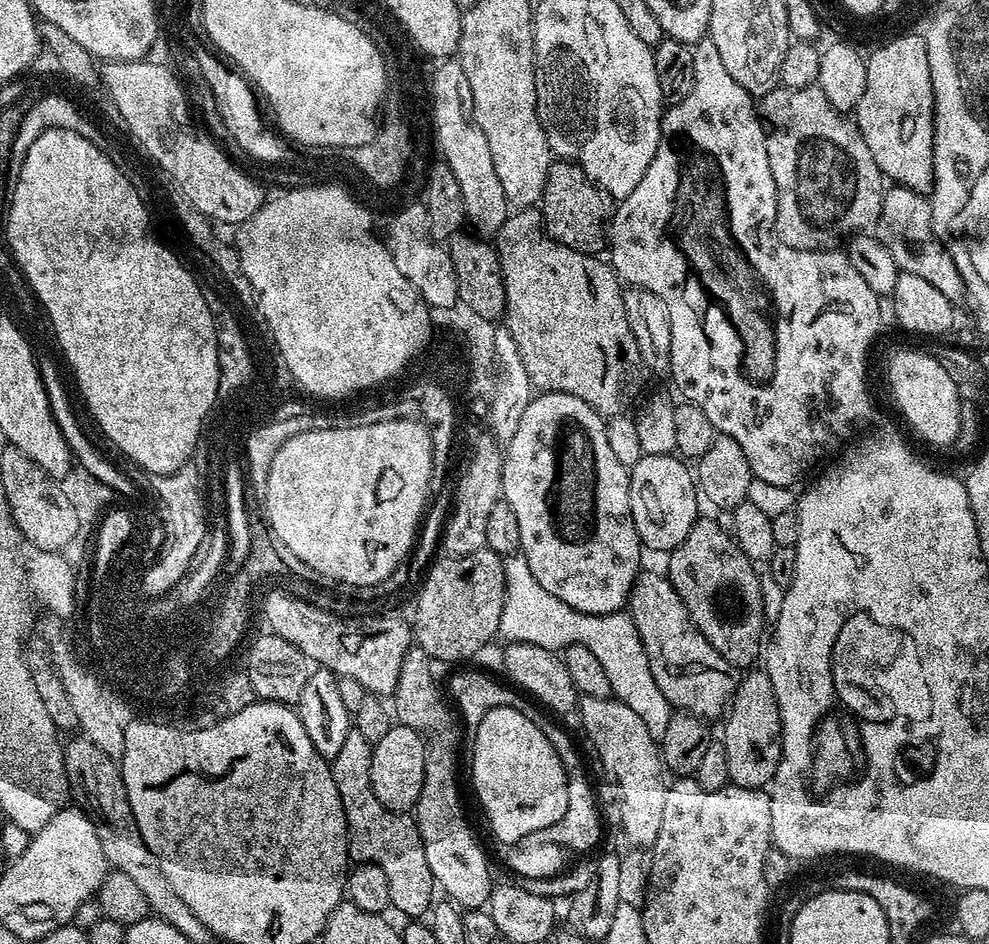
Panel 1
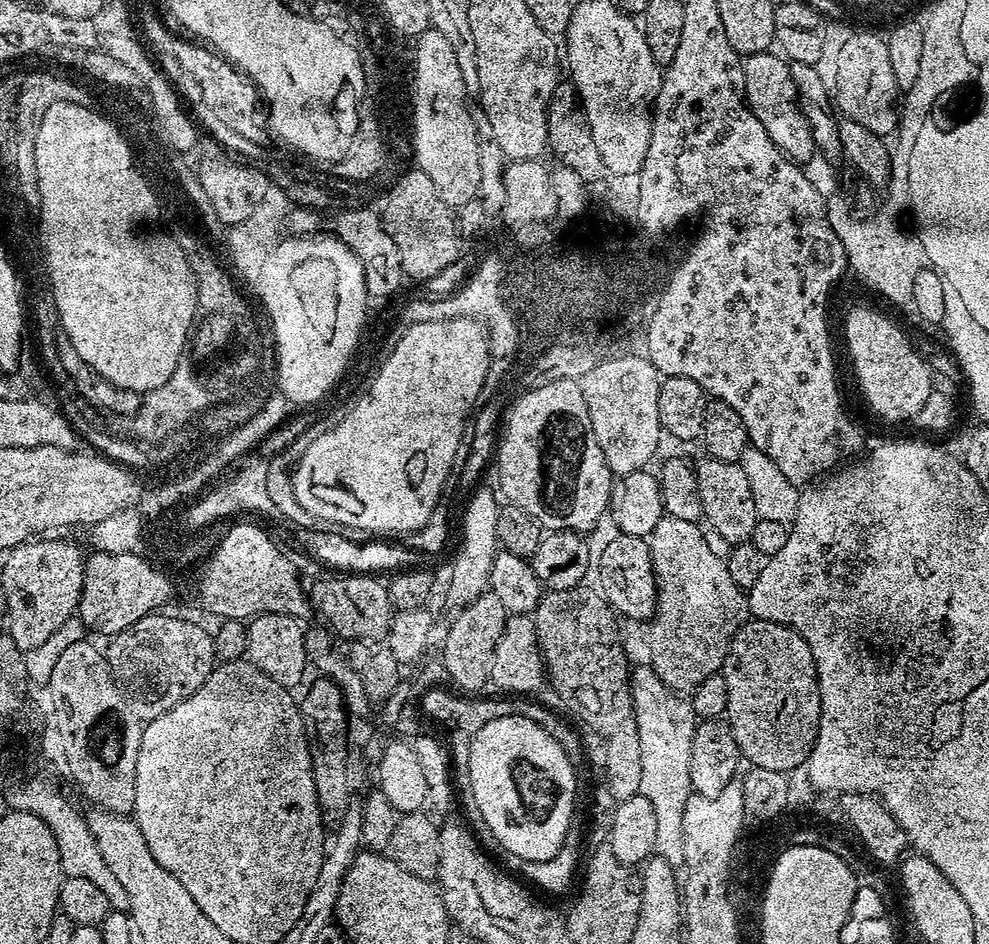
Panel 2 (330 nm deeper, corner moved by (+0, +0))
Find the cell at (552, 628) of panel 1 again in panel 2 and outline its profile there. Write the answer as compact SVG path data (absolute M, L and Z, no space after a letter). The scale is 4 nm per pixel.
M651 666L633 667L630 672L634 718L638 722L638 747L642 754L642 782L639 795L654 806L654 818L658 822L655 855L675 866L684 863L682 840L682 814L686 810L686 798L693 794L690 782L690 745L694 742L694 730L698 723L691 699L684 700L675 688L667 688Z

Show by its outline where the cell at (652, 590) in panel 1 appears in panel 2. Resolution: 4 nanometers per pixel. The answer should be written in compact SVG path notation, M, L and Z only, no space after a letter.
M616 534L613 537L613 540L598 552L599 591L613 612L621 617L651 621L656 615L656 571L652 565L652 545L643 536Z

